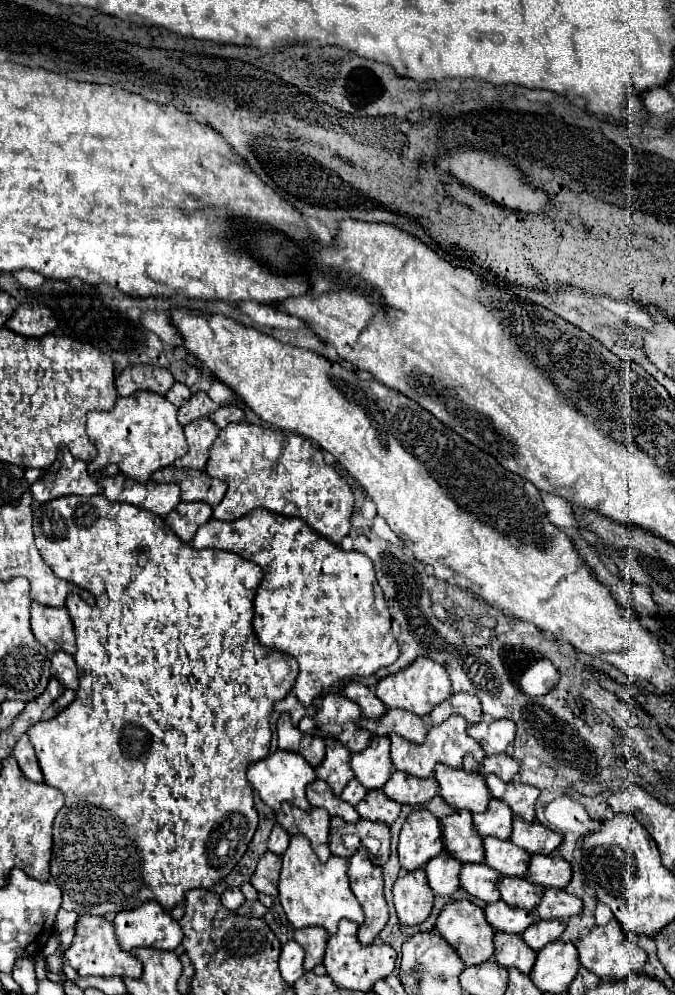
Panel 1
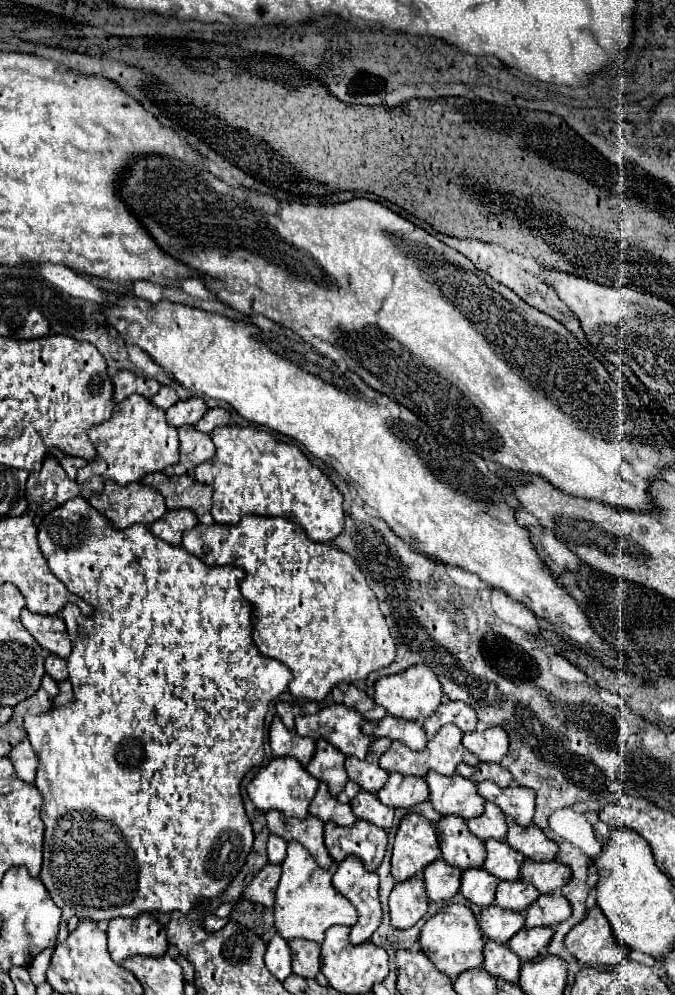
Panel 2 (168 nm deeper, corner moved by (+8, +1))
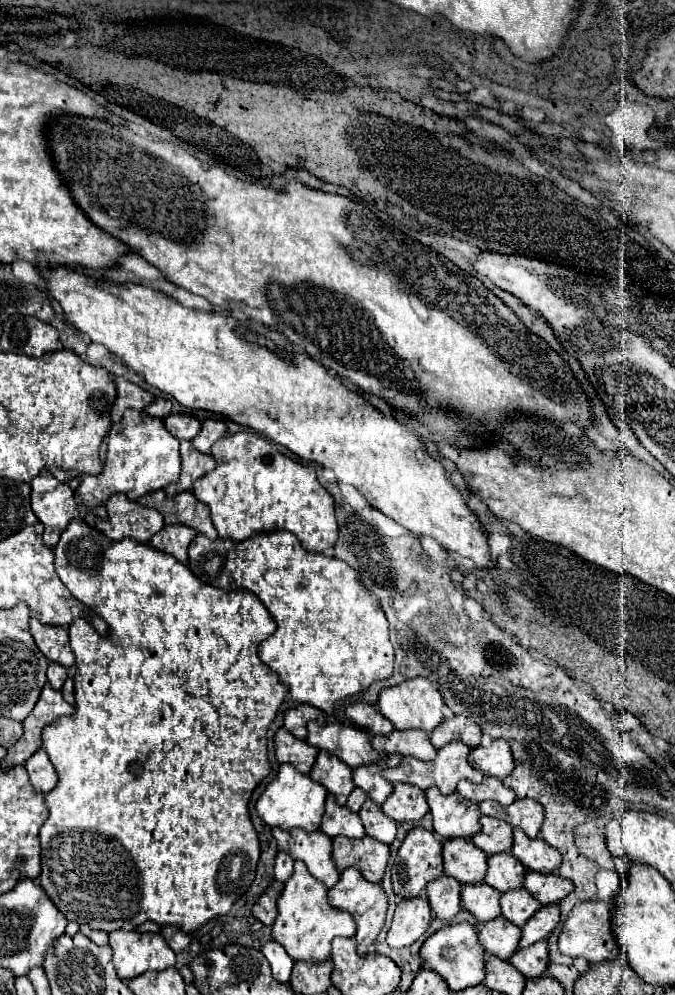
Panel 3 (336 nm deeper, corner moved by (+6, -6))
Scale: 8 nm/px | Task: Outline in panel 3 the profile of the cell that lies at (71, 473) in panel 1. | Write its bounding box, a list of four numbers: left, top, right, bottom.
[32,471,78,549]

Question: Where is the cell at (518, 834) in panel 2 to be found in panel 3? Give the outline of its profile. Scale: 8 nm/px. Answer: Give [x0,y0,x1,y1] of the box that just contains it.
[512,827,562,875]

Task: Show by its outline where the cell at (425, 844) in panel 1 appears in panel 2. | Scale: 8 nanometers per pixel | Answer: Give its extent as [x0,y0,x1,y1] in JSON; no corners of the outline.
[392,814,440,882]

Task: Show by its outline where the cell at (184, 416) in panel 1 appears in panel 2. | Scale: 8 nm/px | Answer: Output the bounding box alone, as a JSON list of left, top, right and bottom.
[166,398,208,428]

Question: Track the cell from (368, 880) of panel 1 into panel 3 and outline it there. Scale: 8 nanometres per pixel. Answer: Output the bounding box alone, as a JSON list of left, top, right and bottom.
[328,867,388,955]

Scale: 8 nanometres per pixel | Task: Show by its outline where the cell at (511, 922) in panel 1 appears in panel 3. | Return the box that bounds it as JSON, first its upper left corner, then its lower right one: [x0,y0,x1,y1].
[478,917,520,961]

